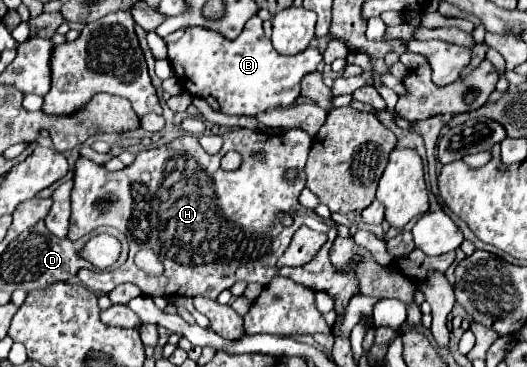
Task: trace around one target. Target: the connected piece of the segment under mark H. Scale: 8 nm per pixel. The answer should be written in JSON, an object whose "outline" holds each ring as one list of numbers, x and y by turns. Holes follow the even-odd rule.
{"outline":[[240,128,236,132,224,134,224,146,218,154,204,152,204,148,200,146,200,142,194,134,184,134,166,146,136,152,134,162,130,166,126,166,124,170,118,170,118,172,108,172,100,164,94,164,86,158,80,158,76,162,74,188,70,194,72,216,70,216,68,238,76,242,78,238,90,234,94,228,110,224,110,226,118,228,120,232,124,232,128,242,130,242,130,256,122,264,122,268,112,270,110,274,94,274,90,270,80,270,78,272,80,282,96,294,108,294,114,286,118,286,122,282,132,282,142,290,144,296,152,296,152,298,154,296,188,296,188,298,204,296,204,298,216,300,222,290,234,286,234,282,238,280,236,274,244,266,246,268,246,282,258,282,258,284,266,286,272,282,274,276,286,276,286,278,290,278,290,280,294,280,294,282,298,282,310,290,324,290,334,298,334,302,336,302,334,310,336,310,336,314,340,314,342,308,348,304,348,300,354,294,358,294,358,290,356,290,354,276,350,272,344,274,344,272,334,270,330,260,328,260,328,250,330,250,334,238,338,236,336,228,328,228,326,244,308,264,304,264,300,268,286,268,286,266,278,268,276,266,278,256,284,254,284,250,288,248,288,244,292,240,292,234,302,224,316,222,316,224,320,224,320,232,322,232,322,218,314,210,308,210,308,208,304,210,304,206,298,202,298,196,300,196,302,188,306,186,304,164,306,164,306,152,310,152,310,146,312,146,312,136,306,134,302,128,286,130,284,138,278,134,272,134,272,138,270,138,268,134,254,132,248,128],[228,150,236,150,242,156,242,166,232,170,232,172,226,172,220,168,220,158],[256,150,264,152,266,158,254,160,252,152,256,152],[288,168,296,168,300,172,296,184,286,184,284,172],[276,212,288,212,294,218,294,226,284,228,276,220],[142,248,150,248,158,254,158,258,164,264,162,276,154,278,154,276,148,276,148,274,138,270,138,266,134,264,134,254]]}

